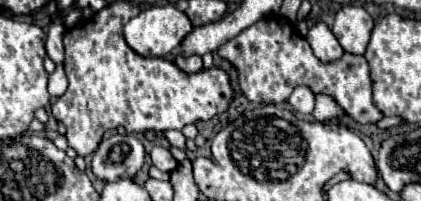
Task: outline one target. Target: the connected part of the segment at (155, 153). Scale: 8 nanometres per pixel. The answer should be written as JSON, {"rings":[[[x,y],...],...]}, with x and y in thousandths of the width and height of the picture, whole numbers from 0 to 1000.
{"rings":[[[363,731],[354,771],[359,771],[363,821],[382,851],[411,851],[420,831],[420,801],[411,791],[411,771],[401,761],[397,731]]]}

